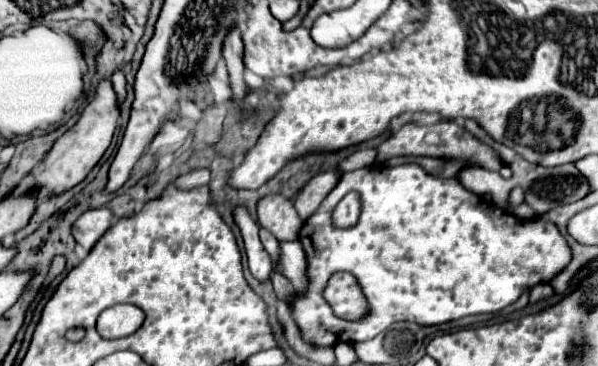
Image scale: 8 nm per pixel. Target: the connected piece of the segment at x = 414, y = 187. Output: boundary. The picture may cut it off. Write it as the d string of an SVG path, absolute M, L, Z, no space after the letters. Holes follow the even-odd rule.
M401 164L391 168L369 166L341 174L337 186L325 198L321 208L301 228L299 242L307 252L309 292L305 296L297 296L291 306L303 338L319 346L371 340L393 322L417 322L423 326L433 326L459 320L469 314L499 312L501 308L513 304L525 290L551 282L573 258L571 246L553 222L539 216L531 220L519 220L517 216L497 208L493 202L485 202L477 194L465 190L457 178L433 178L417 164ZM351 190L361 194L361 218L353 228L333 228L333 208ZM333 270L343 270L357 278L363 296L371 302L371 314L357 322L347 322L329 312L329 304L323 300L321 292Z

